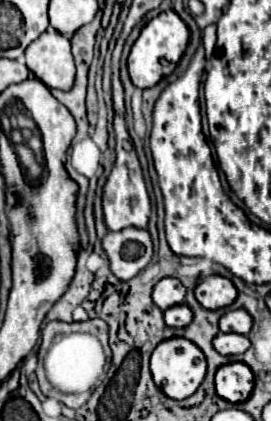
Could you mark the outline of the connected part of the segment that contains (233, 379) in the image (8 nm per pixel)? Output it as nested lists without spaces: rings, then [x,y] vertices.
[[[228,363],[216,371],[216,393],[230,403],[242,403],[254,389],[254,375],[244,363]]]

